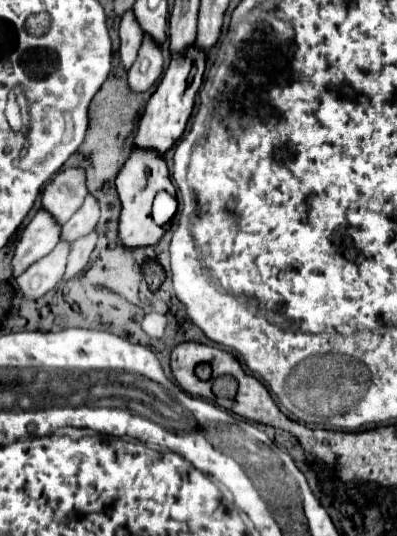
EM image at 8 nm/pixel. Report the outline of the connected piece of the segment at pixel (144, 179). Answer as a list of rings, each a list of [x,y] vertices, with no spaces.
[[[133,149],[131,157],[127,159],[127,163],[123,165],[123,169],[119,171],[117,179],[117,193],[119,199],[123,203],[121,209],[121,219],[119,219],[119,239],[121,245],[125,249],[139,249],[139,247],[149,247],[149,245],[157,245],[159,239],[163,237],[165,229],[157,227],[153,217],[151,217],[151,205],[153,199],[159,191],[167,191],[169,195],[175,197],[175,187],[169,179],[169,171],[167,171],[167,163],[163,157],[155,155],[153,151],[141,151],[141,149]]]

